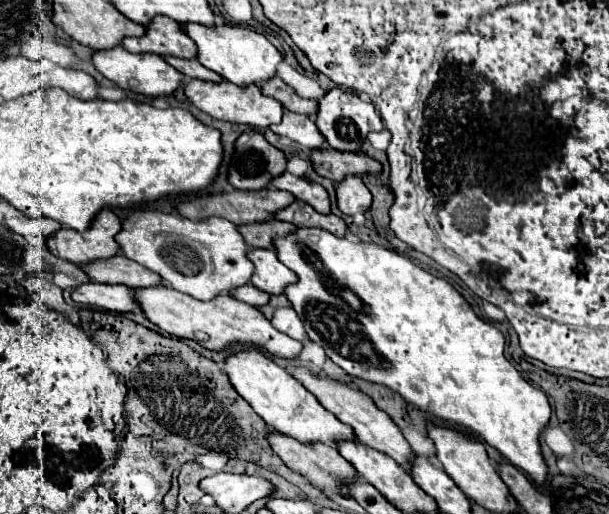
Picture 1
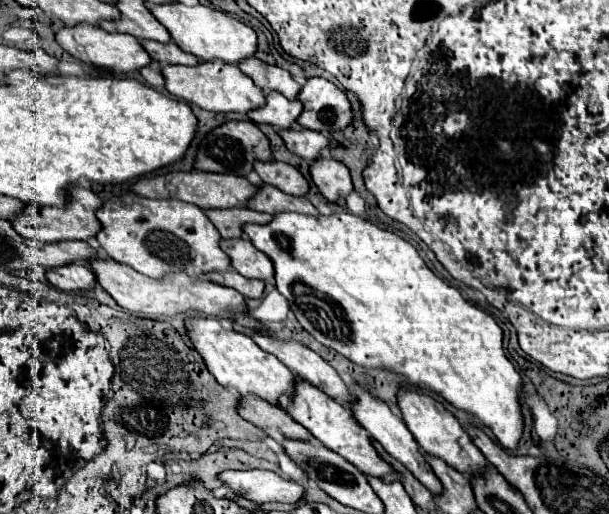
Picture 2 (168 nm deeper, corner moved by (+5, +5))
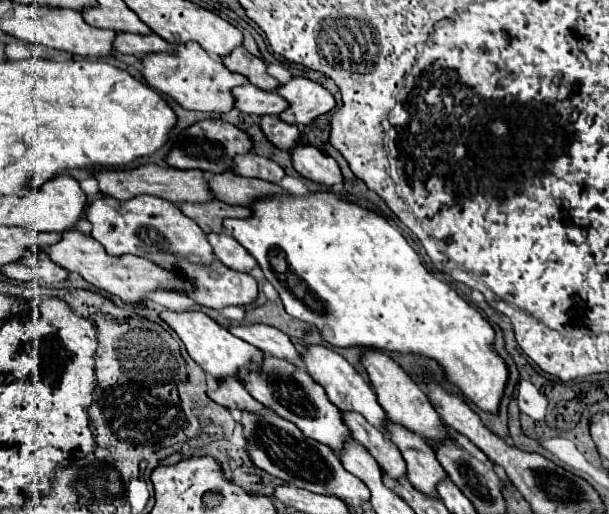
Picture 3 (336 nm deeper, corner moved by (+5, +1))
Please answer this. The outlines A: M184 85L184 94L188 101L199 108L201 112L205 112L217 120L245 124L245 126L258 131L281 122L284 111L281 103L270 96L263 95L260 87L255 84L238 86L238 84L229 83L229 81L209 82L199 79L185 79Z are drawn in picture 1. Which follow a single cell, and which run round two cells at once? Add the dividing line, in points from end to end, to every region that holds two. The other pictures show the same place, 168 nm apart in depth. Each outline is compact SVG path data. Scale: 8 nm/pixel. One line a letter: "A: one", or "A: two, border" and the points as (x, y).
A: one

